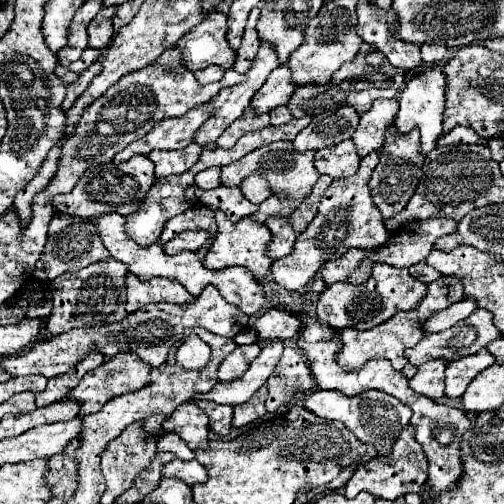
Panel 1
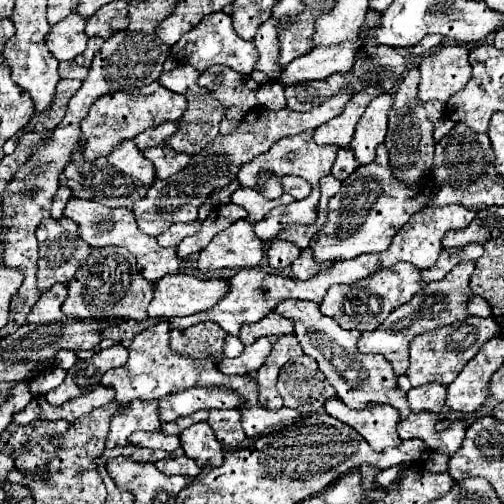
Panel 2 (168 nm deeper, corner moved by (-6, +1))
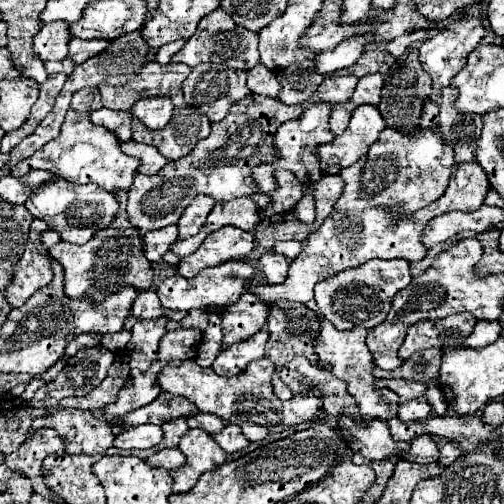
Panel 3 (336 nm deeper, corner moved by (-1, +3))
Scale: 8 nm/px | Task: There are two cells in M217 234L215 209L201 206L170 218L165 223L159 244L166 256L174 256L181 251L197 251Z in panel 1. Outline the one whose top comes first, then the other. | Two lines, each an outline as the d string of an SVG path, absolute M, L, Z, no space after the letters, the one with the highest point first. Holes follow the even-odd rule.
M201 206L188 209L188 211L180 213L180 215L170 218L165 223L162 235L160 235L159 244L167 243L167 241L183 233L183 231L192 231L195 229L208 231L211 238L216 237L218 234L218 224L215 218L215 209Z
M195 229L192 231L183 231L183 233L167 241L167 243L161 244L161 247L166 256L174 256L181 251L195 252L209 239L211 239L211 235L208 231Z

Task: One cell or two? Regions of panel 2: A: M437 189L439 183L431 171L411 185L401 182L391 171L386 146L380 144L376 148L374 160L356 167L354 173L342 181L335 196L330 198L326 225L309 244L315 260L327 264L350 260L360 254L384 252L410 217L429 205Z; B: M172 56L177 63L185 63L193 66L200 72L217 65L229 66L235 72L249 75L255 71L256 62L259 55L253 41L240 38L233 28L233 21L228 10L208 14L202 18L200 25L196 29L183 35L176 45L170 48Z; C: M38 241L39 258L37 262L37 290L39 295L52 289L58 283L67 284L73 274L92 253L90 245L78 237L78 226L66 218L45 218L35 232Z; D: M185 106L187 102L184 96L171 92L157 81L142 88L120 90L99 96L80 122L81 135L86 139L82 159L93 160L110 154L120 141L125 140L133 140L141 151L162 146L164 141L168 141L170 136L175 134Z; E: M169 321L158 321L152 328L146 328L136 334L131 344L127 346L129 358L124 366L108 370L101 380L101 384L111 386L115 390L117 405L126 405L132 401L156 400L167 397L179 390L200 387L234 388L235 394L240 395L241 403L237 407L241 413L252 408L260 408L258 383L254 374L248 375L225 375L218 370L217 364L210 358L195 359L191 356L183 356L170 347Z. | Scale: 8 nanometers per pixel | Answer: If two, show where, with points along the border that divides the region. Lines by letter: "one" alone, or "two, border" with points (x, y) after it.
A: one
B: one
C: one
D: two, border (178, 121), (165, 121), (155, 128), (144, 129), (132, 139)
E: one

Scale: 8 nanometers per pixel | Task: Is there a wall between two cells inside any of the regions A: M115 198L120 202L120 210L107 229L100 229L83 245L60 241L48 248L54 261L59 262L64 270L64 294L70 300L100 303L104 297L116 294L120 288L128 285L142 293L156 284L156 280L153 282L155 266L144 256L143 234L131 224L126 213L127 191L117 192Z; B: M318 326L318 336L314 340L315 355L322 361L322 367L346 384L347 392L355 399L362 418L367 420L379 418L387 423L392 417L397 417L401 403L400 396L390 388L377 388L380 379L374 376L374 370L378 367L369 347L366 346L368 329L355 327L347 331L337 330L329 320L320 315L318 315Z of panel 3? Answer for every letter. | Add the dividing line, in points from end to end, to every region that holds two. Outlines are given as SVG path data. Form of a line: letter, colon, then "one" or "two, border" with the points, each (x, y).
A: one
B: one

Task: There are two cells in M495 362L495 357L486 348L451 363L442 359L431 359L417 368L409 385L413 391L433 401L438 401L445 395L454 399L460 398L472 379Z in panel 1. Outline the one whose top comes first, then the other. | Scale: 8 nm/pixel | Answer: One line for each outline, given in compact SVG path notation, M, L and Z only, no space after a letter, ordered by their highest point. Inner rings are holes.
M485 348L478 351L478 353L473 353L473 355L461 357L461 359L447 363L445 369L445 395L454 399L456 397L460 398L466 392L472 379L495 362L495 357Z
M431 359L417 368L417 373L409 380L410 388L420 395L438 401L445 396L445 369L442 359Z

